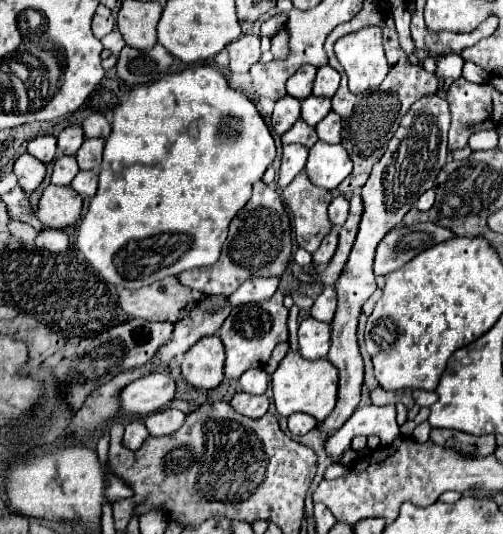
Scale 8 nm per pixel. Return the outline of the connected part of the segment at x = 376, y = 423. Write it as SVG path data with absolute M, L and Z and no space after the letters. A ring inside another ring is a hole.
M395 404L387 406L363 406L357 408L355 414L327 440L327 454L337 462L345 450L351 446L351 438L363 434L377 434L381 444L391 444L399 436L399 426L395 422ZM335 448L335 450L331 450Z

